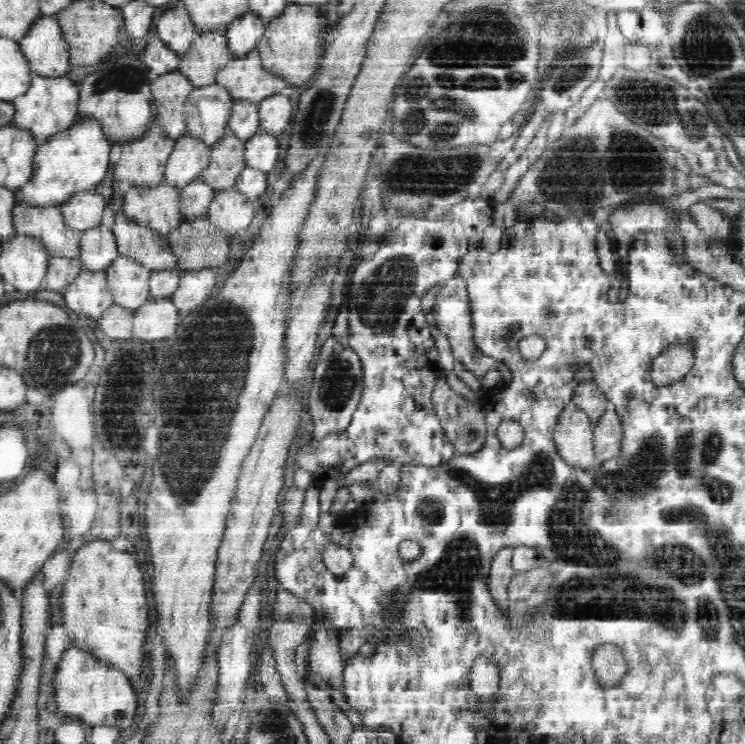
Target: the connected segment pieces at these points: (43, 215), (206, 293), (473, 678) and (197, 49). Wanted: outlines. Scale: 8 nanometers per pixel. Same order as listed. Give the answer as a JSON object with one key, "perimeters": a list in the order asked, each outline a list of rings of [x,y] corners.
{"perimeters":[[[[18,201],[11,213],[15,232],[41,240],[48,256],[78,258],[83,231],[67,227],[59,207],[32,207]]],[[[210,267],[183,272],[178,288],[171,296],[179,316],[183,319],[199,307],[211,296],[214,286],[216,286],[216,271]]],[[[480,657],[474,661],[469,678],[475,695],[482,700],[488,700],[496,694],[499,688],[501,674],[498,672],[495,662]]],[[[205,31],[180,57],[178,70],[195,88],[216,83],[217,72],[228,64],[232,56],[223,32]]]]}

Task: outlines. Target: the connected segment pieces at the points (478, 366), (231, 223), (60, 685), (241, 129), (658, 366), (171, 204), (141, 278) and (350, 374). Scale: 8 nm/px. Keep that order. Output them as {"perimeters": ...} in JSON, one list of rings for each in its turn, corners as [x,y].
{"perimeters":[[[[461,276],[446,281],[440,292],[436,295],[433,312],[427,312],[424,315],[426,322],[430,327],[436,326],[447,335],[452,345],[454,357],[458,359],[468,371],[475,375],[481,382],[486,372],[494,370],[497,362],[490,356],[485,356],[473,343],[471,338],[471,318],[469,310],[469,296],[465,280]]],[[[230,187],[224,191],[215,191],[206,217],[223,234],[230,236],[242,228],[248,228],[254,218],[254,206],[246,195]]],[[[71,646],[63,652],[57,664],[53,686],[58,710],[76,716],[82,722],[94,726],[114,726],[116,728],[133,728],[136,716],[136,693],[131,678],[119,668],[101,662],[92,653]]],[[[234,100],[231,119],[228,121],[227,128],[229,132],[236,135],[236,138],[247,141],[260,130],[259,120],[257,103]]],[[[670,346],[652,361],[651,376],[656,386],[668,386],[690,376],[694,367],[695,355],[692,346]]],[[[166,182],[151,189],[128,186],[123,213],[128,222],[148,227],[162,236],[167,236],[185,221],[179,207],[179,190]]],[[[119,255],[104,268],[113,304],[129,310],[139,309],[151,298],[149,276],[151,271],[136,260]]],[[[344,349],[338,354],[332,354],[326,360],[318,361],[314,372],[314,382],[309,397],[309,413],[314,421],[314,431],[310,441],[318,442],[328,434],[346,430],[351,424],[354,411],[361,399],[364,373],[358,356],[352,350]]]]}

